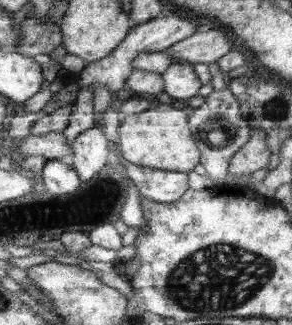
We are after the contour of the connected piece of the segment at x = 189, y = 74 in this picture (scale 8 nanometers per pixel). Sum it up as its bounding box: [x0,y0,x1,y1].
[163,62,202,102]

